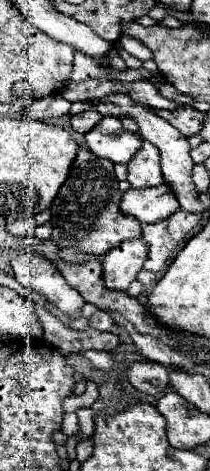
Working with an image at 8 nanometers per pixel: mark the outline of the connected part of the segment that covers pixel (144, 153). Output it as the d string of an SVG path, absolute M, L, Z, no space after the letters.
M144 142L142 150L134 156L132 162L128 162L128 182L132 184L132 188L150 188L164 182L156 146Z

